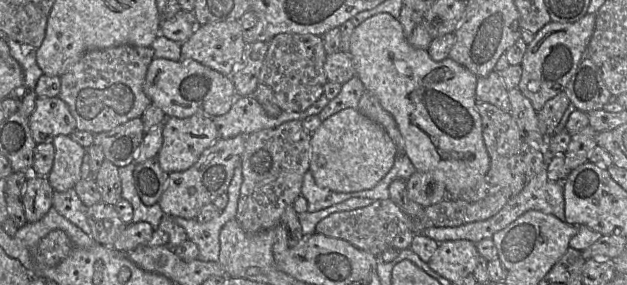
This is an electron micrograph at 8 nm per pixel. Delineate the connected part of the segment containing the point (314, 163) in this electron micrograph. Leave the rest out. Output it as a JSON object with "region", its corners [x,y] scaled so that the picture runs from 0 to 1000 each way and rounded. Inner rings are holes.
{"region":[[[547,382],[510,435],[494,495],[493,596],[504,646],[533,674],[569,674],[598,656],[622,600],[633,523],[617,463],[571,382]]]}

